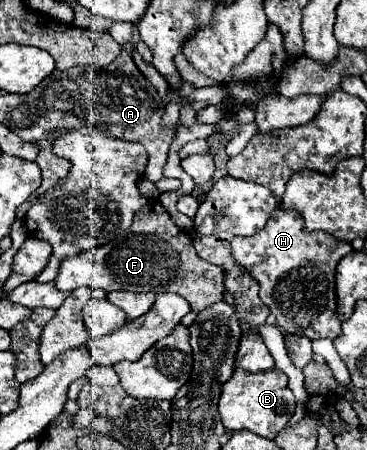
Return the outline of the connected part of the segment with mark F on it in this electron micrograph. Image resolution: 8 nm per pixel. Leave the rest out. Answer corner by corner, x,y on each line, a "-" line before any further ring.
147,203
143,211
135,215
135,223
125,233
123,241
113,241
95,247
87,253
63,259
55,285
61,291
73,291
77,287
99,287
109,291
135,291
135,293
177,293
189,301
193,311
203,311
215,301
223,299
223,271
203,261
193,247
193,239
181,231
161,203

